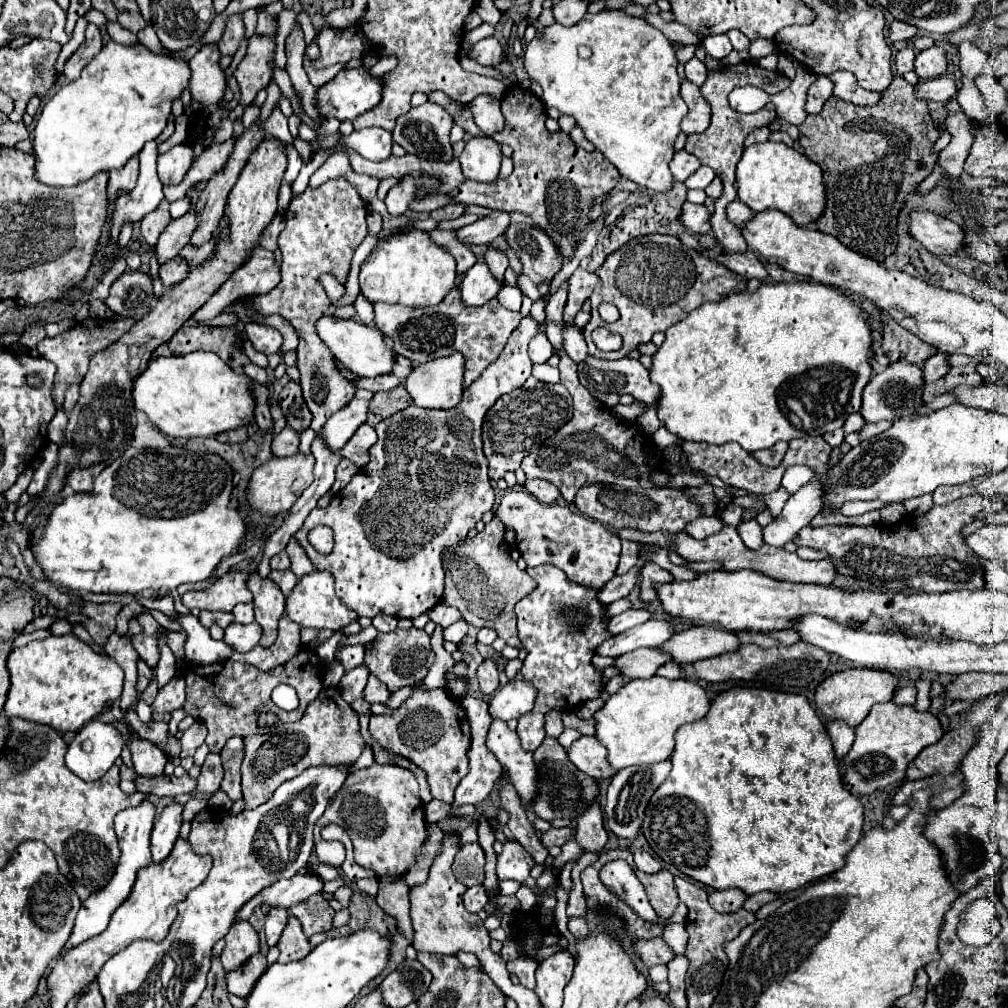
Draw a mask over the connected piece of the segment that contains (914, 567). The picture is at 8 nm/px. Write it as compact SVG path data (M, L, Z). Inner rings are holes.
M967 495L965 499L957 499L947 505L933 505L921 517L905 515L893 527L837 527L837 525L823 525L823 527L805 527L793 539L795 545L807 545L813 549L823 549L831 555L831 561L841 575L849 575L861 581L875 585L877 589L889 591L925 591L925 593L943 593L943 591L957 591L957 589L983 589L985 585L985 569L975 553L965 545L965 537L959 533L963 525L971 523L977 513L983 511L983 497L981 495Z

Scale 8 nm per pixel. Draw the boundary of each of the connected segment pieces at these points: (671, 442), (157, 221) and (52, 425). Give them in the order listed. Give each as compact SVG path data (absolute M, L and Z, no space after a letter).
M661 425L661 427L657 429L657 433L653 433L653 441L655 441L655 445L657 445L659 449L681 447L681 445L683 445L683 439L677 437L677 435L673 435L673 433L669 433L665 425Z
M163 199L161 205L157 209L153 209L151 213L147 213L141 219L141 237L147 241L147 245L157 245L157 239L161 235L161 231L169 225L171 215L169 215L169 201Z
M63 408L58 409L56 415L50 421L47 428L47 437L50 442L62 445L64 441L64 430L67 425L67 416Z

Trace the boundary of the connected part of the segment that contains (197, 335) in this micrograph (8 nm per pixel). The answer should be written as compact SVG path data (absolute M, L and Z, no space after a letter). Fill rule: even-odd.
M183 325L169 347L175 355L187 355L193 351L211 351L219 355L231 369L239 371L249 363L245 353L239 347L241 335L235 327L201 327L201 325Z

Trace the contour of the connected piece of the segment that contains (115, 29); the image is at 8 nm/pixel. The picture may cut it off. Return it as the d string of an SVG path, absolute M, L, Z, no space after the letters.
M107 21L107 33L109 33L109 37L111 37L113 41L117 41L117 43L121 43L121 45L133 45L133 43L137 43L135 33L131 33L129 29L121 27L119 23Z

